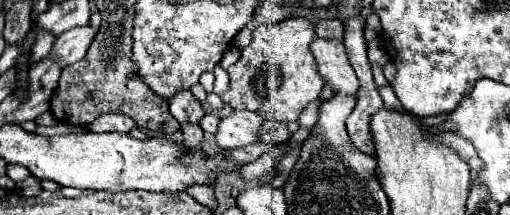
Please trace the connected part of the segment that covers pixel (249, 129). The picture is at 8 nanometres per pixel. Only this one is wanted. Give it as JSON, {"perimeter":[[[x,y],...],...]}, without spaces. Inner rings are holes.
{"perimeter":[[[237,110],[231,116],[221,120],[215,140],[221,148],[227,148],[227,150],[255,144],[259,142],[263,124],[265,124],[265,118],[261,114],[249,112],[249,110]]]}

